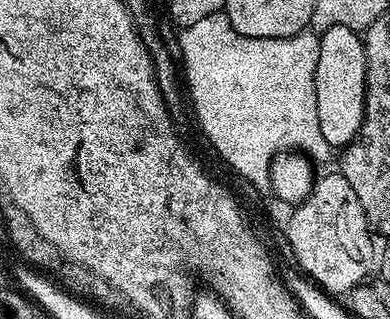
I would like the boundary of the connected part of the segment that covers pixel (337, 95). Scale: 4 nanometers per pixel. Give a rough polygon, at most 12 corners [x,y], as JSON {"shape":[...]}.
{"shape":[[347,26],[319,34],[320,133],[345,147],[366,111],[366,48]]}

